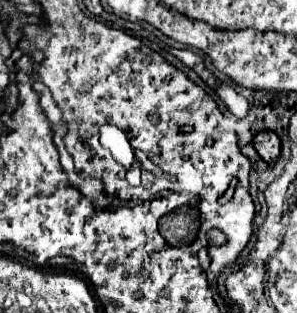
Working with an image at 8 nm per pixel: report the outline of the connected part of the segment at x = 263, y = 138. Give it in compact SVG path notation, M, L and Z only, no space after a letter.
M261 131L255 135L253 139L253 145L257 149L257 153L261 155L261 159L267 163L267 165L275 165L279 155L281 155L281 141L275 133L271 131Z

